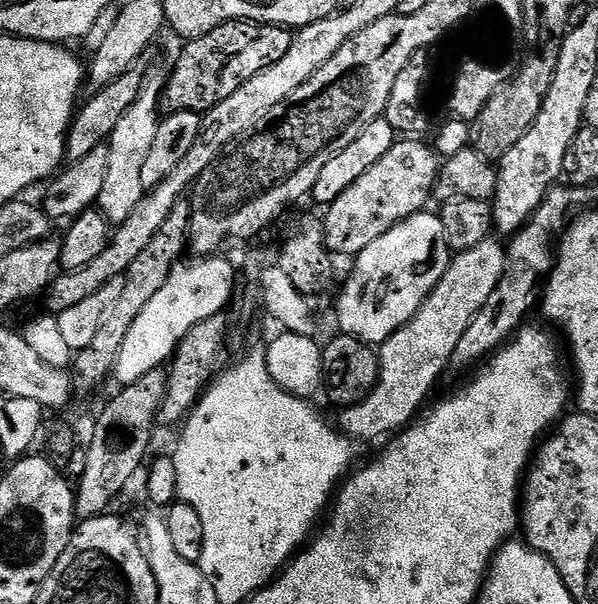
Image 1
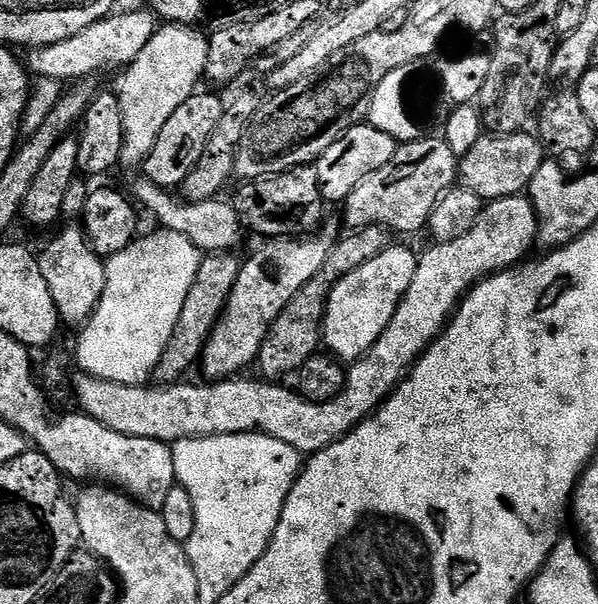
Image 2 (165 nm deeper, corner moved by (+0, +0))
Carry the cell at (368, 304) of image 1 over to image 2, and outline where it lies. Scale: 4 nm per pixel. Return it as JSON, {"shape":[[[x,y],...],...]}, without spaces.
{"shape":[[[393,246],[378,254],[374,262],[358,266],[358,270],[346,274],[346,278],[335,284],[324,310],[323,347],[344,362],[355,362],[364,356],[370,346],[378,342],[390,318],[394,318],[394,310],[398,310],[414,278],[417,259],[415,251],[412,253],[408,248]]]}

